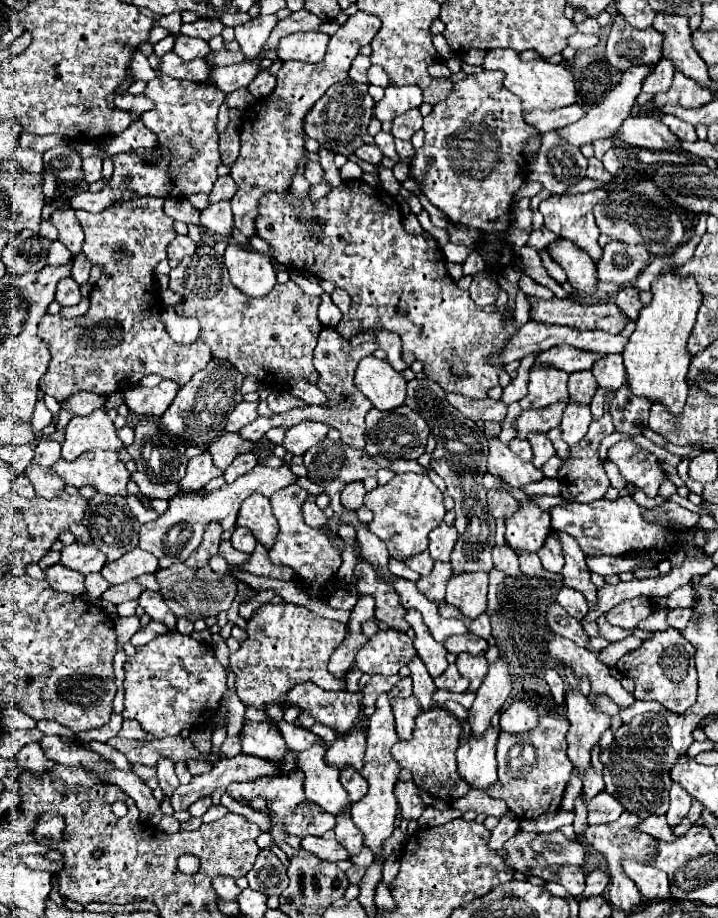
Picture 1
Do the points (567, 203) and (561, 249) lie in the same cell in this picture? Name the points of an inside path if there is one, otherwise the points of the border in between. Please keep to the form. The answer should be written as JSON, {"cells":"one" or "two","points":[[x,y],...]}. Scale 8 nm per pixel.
{"cells":"two","points":[[558,237],[574,242],[576,246],[579,246],[586,254],[589,254],[593,261],[597,261]]}

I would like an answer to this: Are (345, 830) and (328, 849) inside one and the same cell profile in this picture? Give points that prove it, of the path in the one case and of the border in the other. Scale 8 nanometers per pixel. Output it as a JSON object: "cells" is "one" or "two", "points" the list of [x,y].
{"cells":"two","points":[[335,839],[342,846],[344,846],[346,850],[348,850],[351,856]]}

